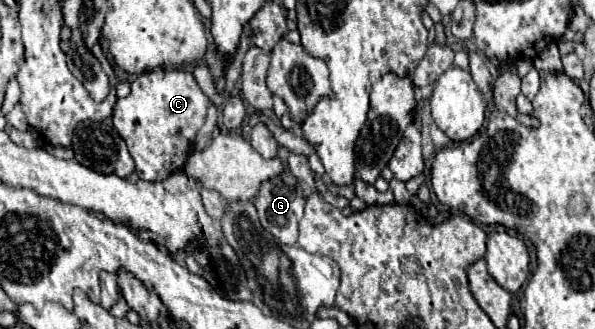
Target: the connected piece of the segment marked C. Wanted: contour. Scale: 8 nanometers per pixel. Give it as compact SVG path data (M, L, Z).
M156 69L150 73L142 73L130 83L130 87L130 95L118 99L114 105L114 115L112 115L114 127L120 131L122 139L128 145L128 151L136 163L138 177L144 181L164 181L174 171L178 173L184 169L188 153L192 153L196 133L200 131L200 127L206 121L206 109L208 109L210 101L198 87L192 73L184 71L184 69L170 69L170 71Z

